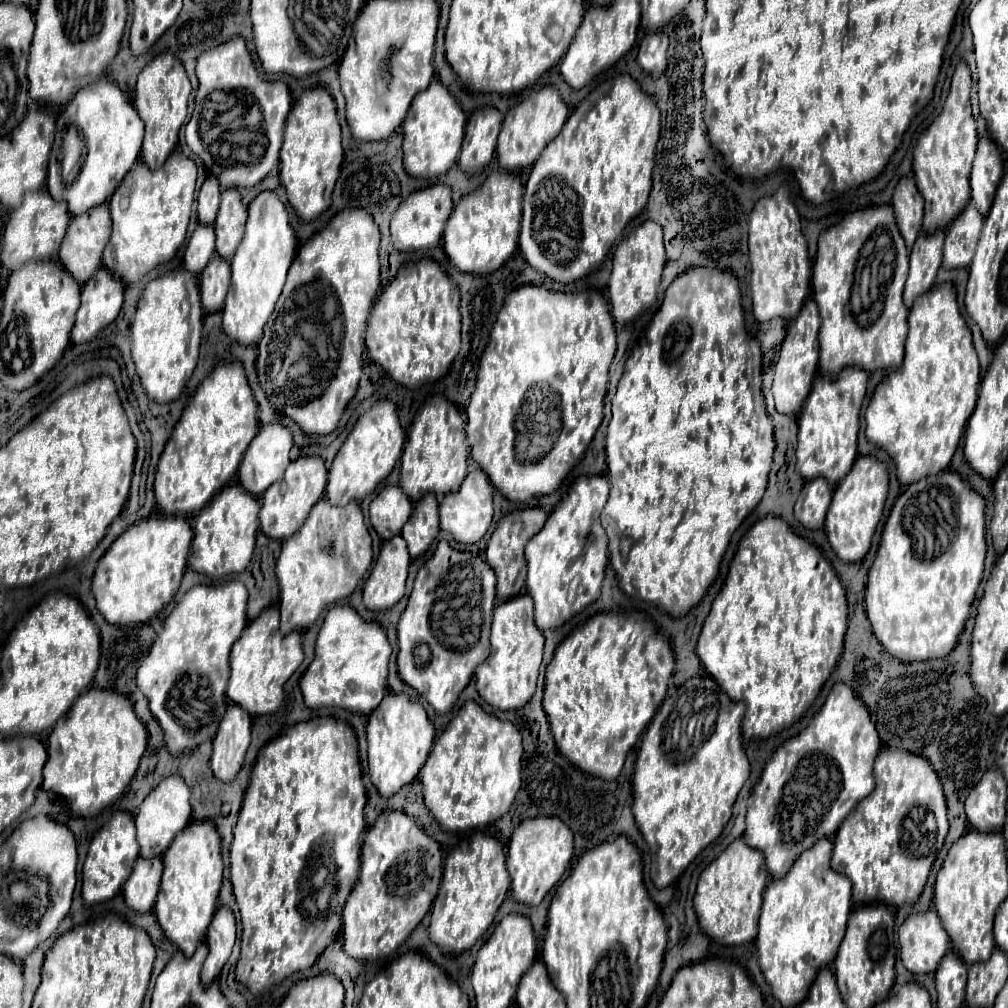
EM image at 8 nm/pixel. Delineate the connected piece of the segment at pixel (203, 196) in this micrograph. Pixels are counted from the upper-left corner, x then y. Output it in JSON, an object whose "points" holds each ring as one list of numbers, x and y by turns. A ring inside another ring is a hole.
{"points":[[208,176,198,194,198,220,204,224,212,224,218,206,220,206,220,186,214,176]]}

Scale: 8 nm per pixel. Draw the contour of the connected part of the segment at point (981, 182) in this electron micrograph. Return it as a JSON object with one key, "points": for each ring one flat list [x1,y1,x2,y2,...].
{"points":[[984,136,978,142,978,152,976,152,972,174,970,174,972,202,976,202,982,214,990,210,1000,178,1002,178,1002,152,990,136]]}

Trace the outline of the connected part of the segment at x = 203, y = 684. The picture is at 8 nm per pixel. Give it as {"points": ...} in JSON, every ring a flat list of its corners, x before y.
{"points":[[238,580,190,588,164,620,162,632,156,636,156,642,138,670,136,684,164,728,172,754,194,750,216,734,216,726,220,724,226,706,226,684,230,674,228,654,248,624,246,600,248,592]]}

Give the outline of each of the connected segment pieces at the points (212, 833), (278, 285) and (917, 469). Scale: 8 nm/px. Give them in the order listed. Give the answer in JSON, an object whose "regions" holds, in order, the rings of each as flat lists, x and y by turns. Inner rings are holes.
{"regions":[[[192,820,162,854,164,874,160,892,156,896,154,914,166,938,174,942,184,956,192,956,196,946,204,942,206,928,218,906,218,892,222,886,222,856,220,834,212,820]],[[276,190,260,192,248,206,244,238,230,260,232,286,222,308,224,332,230,340,236,340,246,346,260,342,262,330,282,294,288,266,296,256,296,246,296,234,288,222,288,212,280,202]],[[950,282,934,286,928,294,916,298,908,316,910,334,906,340,906,356,900,368,892,370,874,390,870,404,866,408,866,438,882,446,890,458,896,462,898,480,902,484,912,484,924,476,938,474,938,470,948,468,964,426,976,406,980,364,976,358,976,348,972,344,972,334,960,316,956,304,956,288]]]}

